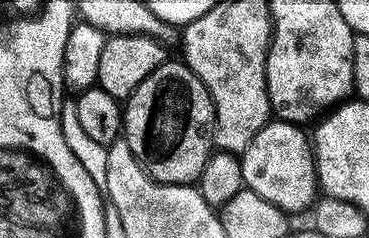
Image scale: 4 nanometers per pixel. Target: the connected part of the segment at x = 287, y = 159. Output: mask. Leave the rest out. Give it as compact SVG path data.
M274 120L240 154L242 182L248 192L267 199L286 215L312 210L319 197L317 168L308 138L300 133L296 124Z

